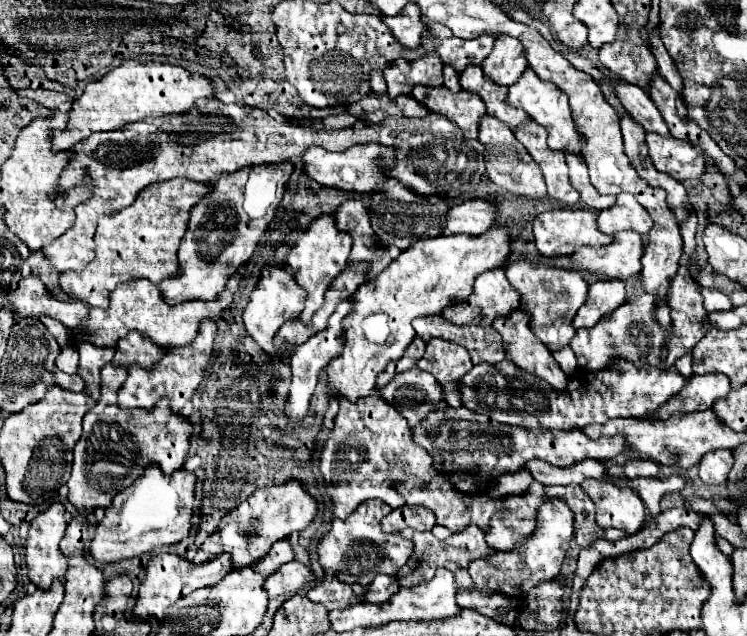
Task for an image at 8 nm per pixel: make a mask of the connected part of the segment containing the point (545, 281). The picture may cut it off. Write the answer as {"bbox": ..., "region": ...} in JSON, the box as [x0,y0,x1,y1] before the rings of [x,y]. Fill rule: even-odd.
{"bbox":[505,262,587,348],"region":[[[511,262],[505,268],[505,274],[511,286],[521,294],[521,310],[529,316],[531,332],[547,346],[547,348],[565,348],[575,336],[575,328],[571,320],[579,306],[587,300],[587,280],[577,270],[553,268],[545,264],[531,262]]]}

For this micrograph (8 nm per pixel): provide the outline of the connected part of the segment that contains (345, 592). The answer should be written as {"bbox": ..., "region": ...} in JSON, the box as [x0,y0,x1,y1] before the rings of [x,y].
{"bbox":[307,574,363,610],"region":[[[325,574],[323,580],[307,592],[307,596],[309,596],[309,600],[323,604],[327,610],[347,608],[347,606],[363,600],[361,596],[355,596],[355,592],[351,590],[349,584],[343,584],[339,578],[331,576],[331,574]]]}

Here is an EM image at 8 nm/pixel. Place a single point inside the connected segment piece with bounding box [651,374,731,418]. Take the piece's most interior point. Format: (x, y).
(701, 391)

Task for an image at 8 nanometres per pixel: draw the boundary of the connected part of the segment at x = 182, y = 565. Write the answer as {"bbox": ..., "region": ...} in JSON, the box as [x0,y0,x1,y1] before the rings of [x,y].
{"bbox":[133,554,235,618],"region":[[[155,554],[149,564],[147,564],[147,574],[141,582],[139,588],[139,598],[135,604],[133,614],[139,618],[163,618],[163,612],[175,604],[179,600],[179,596],[187,596],[199,588],[207,588],[211,584],[217,584],[219,580],[223,580],[223,576],[227,576],[229,572],[233,572],[235,568],[231,568],[231,556],[217,556],[213,560],[207,560],[203,564],[195,564],[183,556],[177,554]]]}

